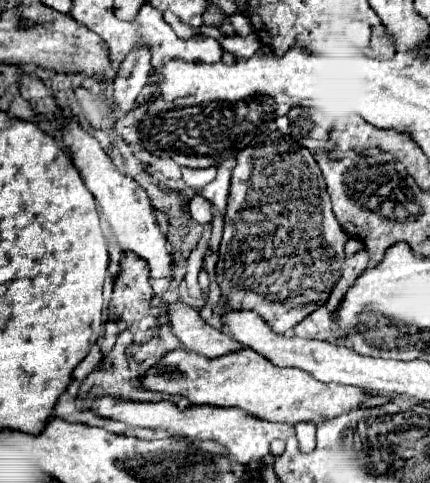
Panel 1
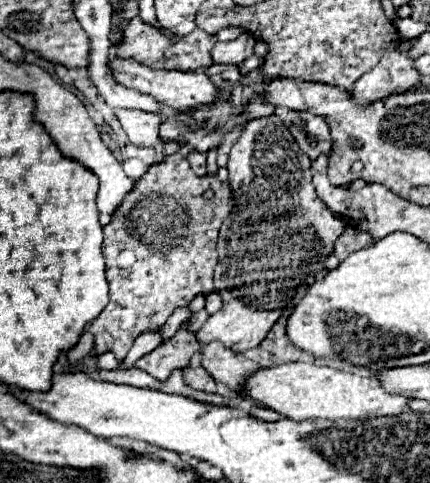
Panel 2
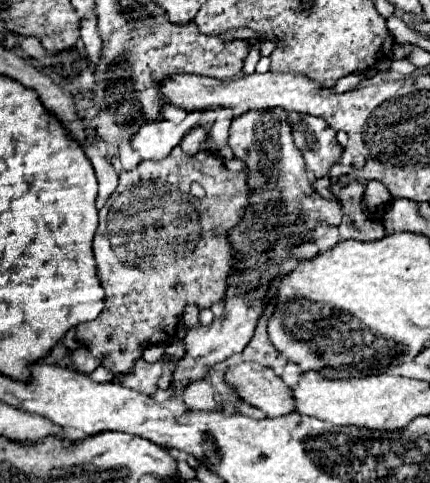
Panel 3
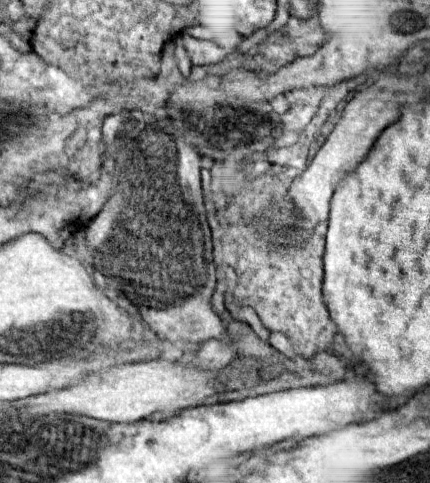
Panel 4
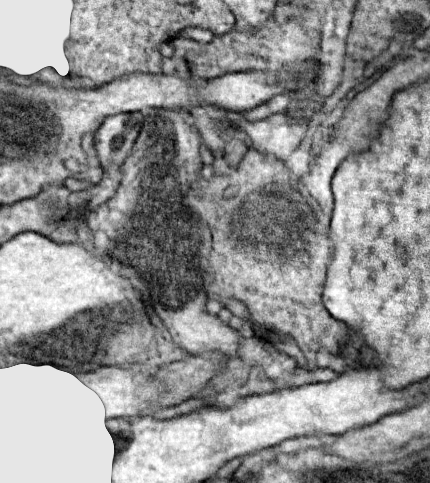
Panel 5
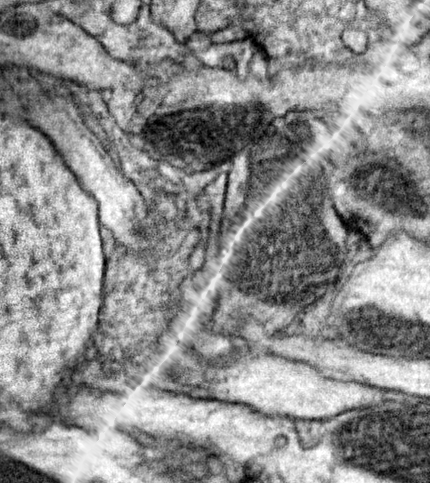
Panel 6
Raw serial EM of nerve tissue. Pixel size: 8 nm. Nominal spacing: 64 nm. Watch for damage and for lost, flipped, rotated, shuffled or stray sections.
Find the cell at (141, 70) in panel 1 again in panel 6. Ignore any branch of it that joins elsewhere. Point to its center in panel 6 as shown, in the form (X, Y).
(122, 105)

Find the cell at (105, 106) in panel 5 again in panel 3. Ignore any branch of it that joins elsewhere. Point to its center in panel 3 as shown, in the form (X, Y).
(422, 137)

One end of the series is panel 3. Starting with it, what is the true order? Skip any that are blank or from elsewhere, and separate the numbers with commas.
3, 5, 2, 4, 6, 1

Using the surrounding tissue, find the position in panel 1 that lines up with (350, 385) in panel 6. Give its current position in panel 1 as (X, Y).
(347, 389)

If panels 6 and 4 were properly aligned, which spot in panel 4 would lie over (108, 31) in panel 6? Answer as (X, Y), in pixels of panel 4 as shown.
(318, 27)

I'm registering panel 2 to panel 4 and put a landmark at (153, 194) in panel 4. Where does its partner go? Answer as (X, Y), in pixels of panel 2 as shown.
(276, 194)

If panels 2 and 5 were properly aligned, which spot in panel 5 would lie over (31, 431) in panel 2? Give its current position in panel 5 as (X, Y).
(398, 431)

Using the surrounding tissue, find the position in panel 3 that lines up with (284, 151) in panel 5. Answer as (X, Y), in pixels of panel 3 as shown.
(145, 151)

